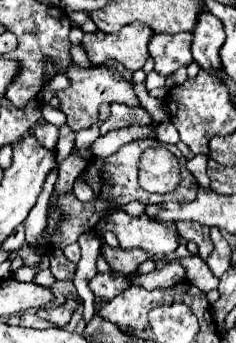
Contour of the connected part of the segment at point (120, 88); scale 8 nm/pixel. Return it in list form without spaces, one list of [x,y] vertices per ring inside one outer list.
[[[48,61],[46,63],[48,67],[44,67],[44,85],[58,73],[66,75],[70,85],[68,89],[64,91],[58,91],[54,93],[54,97],[60,99],[60,111],[66,113],[66,123],[74,129],[74,131],[80,131],[80,129],[86,129],[90,125],[94,125],[98,121],[98,107],[102,103],[124,103],[124,105],[138,105],[138,99],[134,95],[134,89],[132,89],[132,83],[128,83],[114,67],[78,67],[78,65],[70,65],[66,69],[58,69],[58,67],[52,67],[52,63]]]

